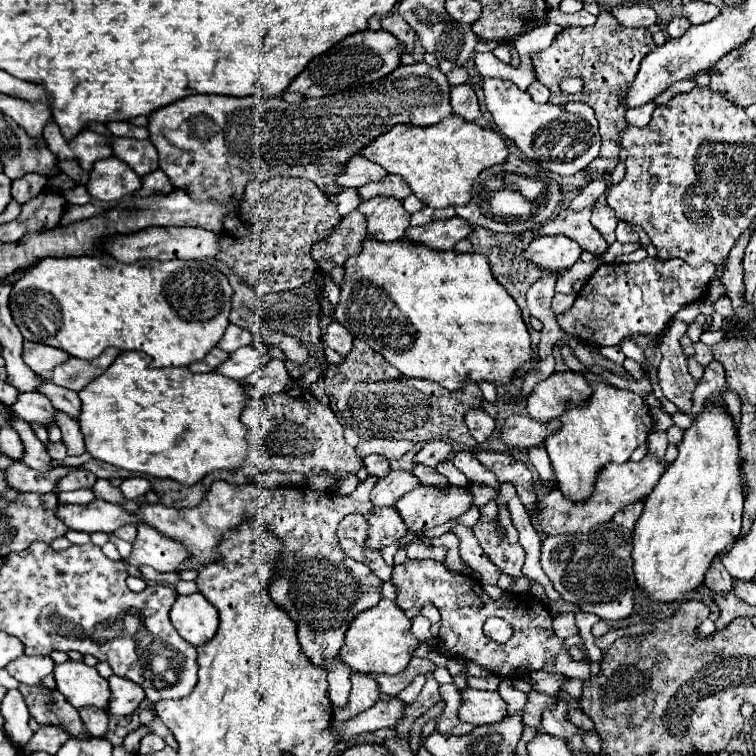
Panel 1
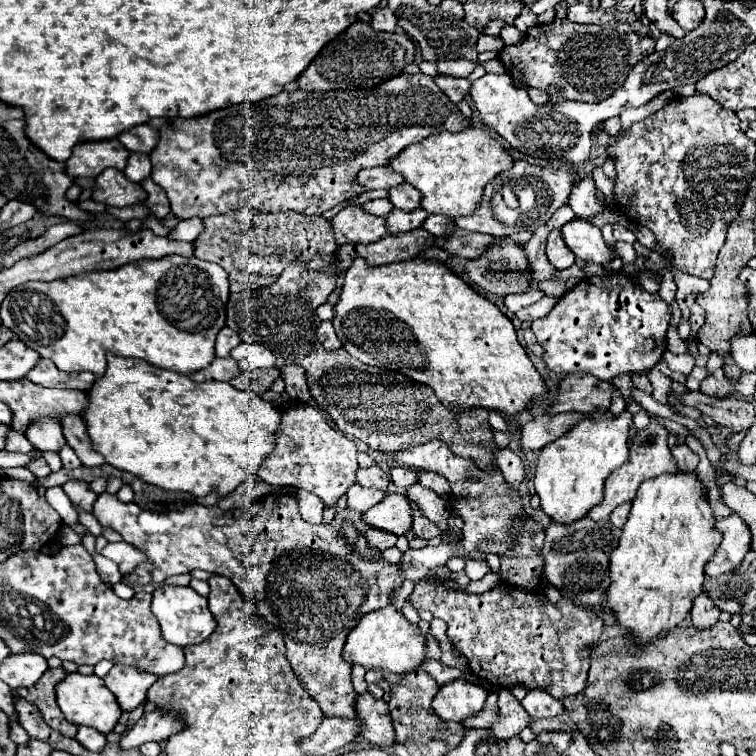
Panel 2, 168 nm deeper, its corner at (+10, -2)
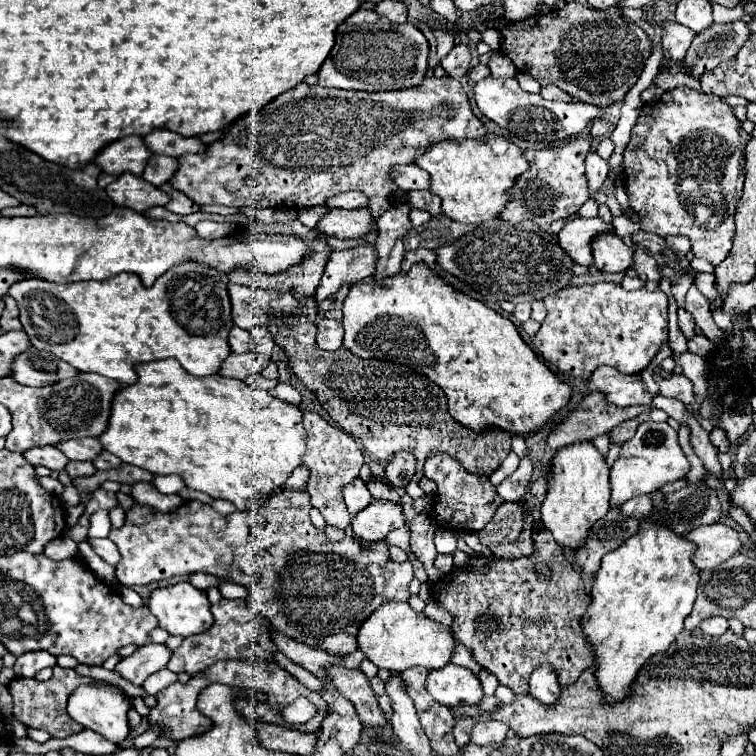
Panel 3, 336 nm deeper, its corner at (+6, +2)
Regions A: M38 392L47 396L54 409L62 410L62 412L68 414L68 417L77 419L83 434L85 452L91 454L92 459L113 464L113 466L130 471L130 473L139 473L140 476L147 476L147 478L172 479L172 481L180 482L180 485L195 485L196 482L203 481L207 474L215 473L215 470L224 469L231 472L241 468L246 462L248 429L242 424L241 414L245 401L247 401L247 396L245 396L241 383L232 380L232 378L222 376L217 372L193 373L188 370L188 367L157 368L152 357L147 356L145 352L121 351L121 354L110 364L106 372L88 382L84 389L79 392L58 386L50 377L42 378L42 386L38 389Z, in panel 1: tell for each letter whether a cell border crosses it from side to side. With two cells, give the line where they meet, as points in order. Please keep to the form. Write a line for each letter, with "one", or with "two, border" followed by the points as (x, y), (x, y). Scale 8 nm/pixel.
A: two, border (77, 392), (80, 400), (77, 418)

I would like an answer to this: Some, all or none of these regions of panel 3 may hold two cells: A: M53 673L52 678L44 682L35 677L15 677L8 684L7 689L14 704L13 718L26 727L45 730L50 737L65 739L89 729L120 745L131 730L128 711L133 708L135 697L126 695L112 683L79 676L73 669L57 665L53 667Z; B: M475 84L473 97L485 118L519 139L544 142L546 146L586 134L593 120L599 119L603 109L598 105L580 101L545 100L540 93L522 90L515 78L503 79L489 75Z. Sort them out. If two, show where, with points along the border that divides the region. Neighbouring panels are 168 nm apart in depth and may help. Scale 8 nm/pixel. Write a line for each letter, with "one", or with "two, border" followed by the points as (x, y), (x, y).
A: two, border (97, 682), (82, 683), (67, 697), (66, 711), (69, 717), (75, 719), (85, 728)
B: one

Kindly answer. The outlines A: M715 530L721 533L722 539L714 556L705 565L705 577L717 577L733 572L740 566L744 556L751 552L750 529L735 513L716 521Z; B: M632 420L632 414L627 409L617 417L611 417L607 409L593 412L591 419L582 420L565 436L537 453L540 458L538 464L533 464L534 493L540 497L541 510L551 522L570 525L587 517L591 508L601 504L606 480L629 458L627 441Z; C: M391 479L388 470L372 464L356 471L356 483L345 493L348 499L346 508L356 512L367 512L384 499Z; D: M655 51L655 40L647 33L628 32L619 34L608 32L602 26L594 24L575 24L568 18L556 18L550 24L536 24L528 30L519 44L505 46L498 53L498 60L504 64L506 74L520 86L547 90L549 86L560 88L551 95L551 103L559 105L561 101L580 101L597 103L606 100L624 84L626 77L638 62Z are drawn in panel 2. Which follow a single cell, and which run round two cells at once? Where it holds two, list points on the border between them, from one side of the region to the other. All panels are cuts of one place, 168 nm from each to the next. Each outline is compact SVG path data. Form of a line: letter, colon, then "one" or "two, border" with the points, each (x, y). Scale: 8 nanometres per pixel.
A: one
B: one
C: two, border (356, 483), (379, 489), (384, 493)
D: one

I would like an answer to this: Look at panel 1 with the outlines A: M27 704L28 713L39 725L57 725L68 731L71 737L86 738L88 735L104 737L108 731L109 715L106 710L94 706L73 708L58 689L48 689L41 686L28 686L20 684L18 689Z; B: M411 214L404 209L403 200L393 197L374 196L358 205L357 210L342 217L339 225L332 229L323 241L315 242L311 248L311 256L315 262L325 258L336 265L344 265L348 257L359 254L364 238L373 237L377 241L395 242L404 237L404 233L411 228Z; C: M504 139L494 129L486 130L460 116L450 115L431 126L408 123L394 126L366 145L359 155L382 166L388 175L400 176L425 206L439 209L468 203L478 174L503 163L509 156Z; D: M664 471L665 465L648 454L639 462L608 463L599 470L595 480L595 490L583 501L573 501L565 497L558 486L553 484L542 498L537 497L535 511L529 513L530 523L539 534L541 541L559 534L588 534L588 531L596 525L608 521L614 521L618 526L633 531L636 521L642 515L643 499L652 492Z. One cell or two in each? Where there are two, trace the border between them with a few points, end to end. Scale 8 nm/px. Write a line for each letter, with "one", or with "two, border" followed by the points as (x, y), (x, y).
A: two, border (78, 709), (78, 715), (89, 734)
B: two, border (357, 210), (364, 217), (366, 233), (368, 235)
C: one
D: two, border (642, 500), (637, 499), (628, 503), (611, 518), (612, 520)

